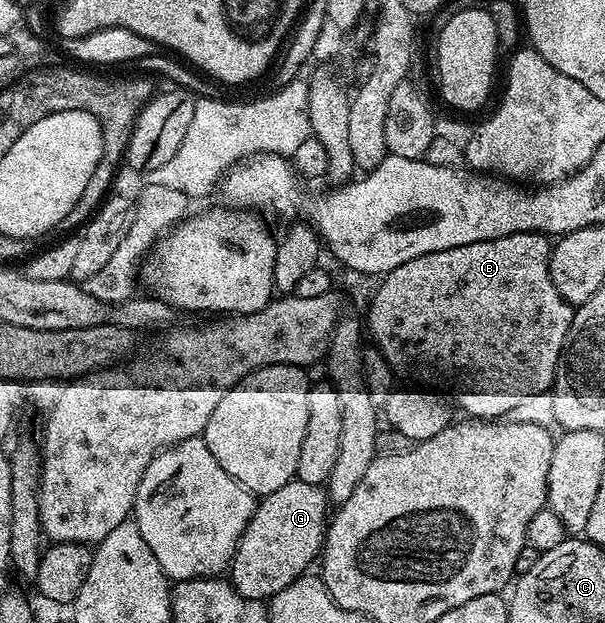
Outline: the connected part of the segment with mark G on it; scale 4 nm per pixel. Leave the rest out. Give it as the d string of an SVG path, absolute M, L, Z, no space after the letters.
M299 480L288 481L279 491L264 494L257 501L257 509L251 515L247 527L237 544L237 550L227 570L233 588L252 601L272 599L283 587L297 580L306 572L309 564L318 560L325 543L327 522L331 517L331 502L326 490L319 485L303 483Z

